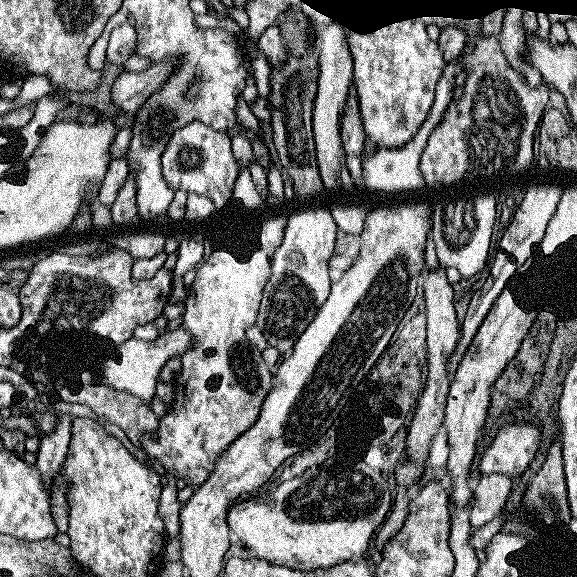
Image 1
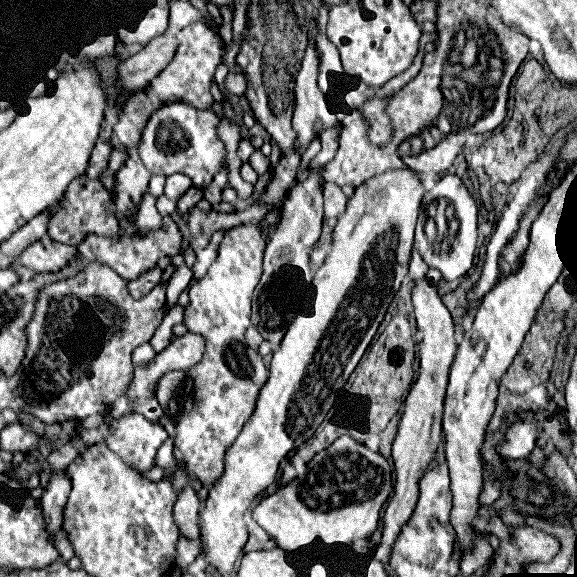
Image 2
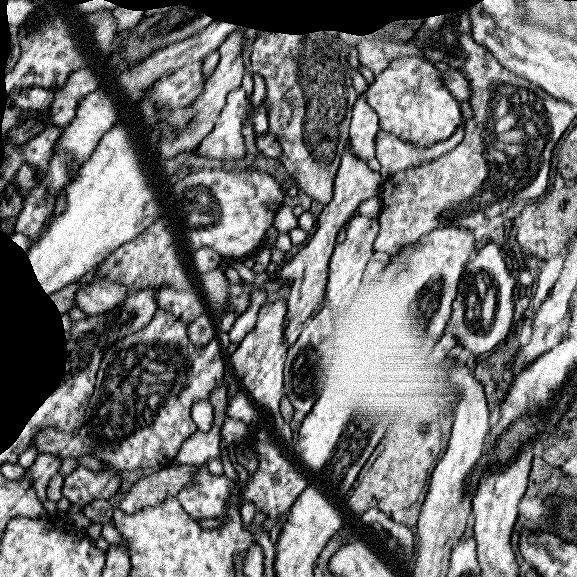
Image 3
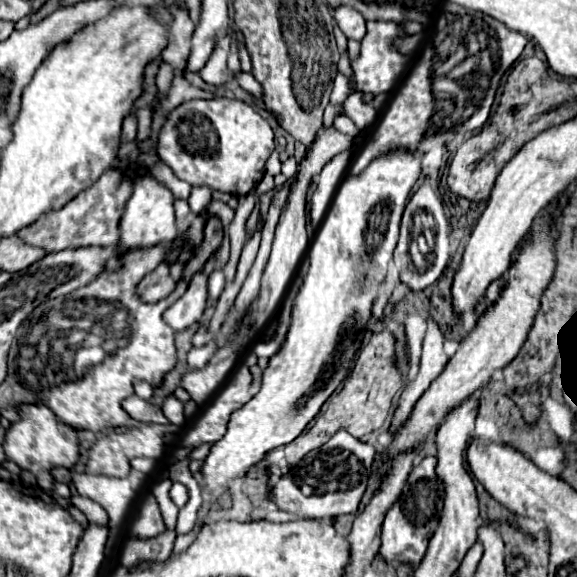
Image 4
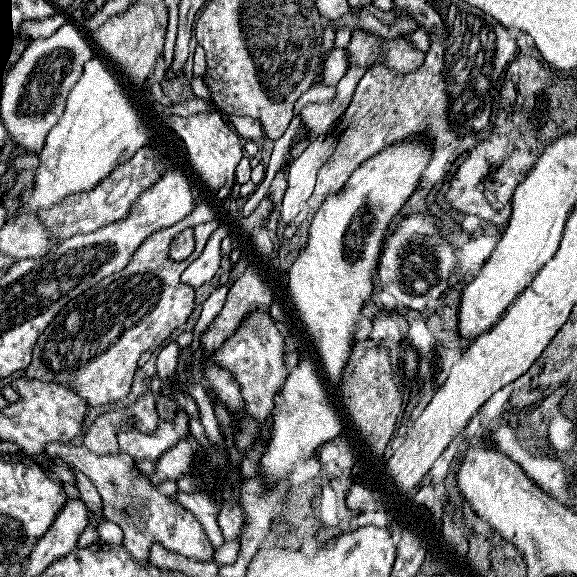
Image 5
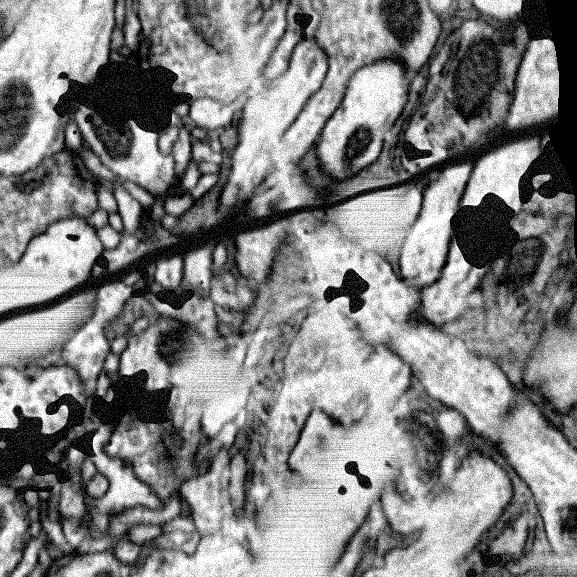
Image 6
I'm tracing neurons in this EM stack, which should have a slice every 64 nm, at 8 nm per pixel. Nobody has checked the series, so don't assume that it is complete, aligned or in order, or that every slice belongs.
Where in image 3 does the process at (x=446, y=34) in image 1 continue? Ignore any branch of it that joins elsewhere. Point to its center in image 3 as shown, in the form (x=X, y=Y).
(x=455, y=80)

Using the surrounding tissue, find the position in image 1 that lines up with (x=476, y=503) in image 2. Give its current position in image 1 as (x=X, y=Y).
(x=471, y=523)

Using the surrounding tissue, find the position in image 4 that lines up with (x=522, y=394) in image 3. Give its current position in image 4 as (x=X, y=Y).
(x=475, y=320)

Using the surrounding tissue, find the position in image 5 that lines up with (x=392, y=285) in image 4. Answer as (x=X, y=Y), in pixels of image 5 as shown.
(x=385, y=300)

